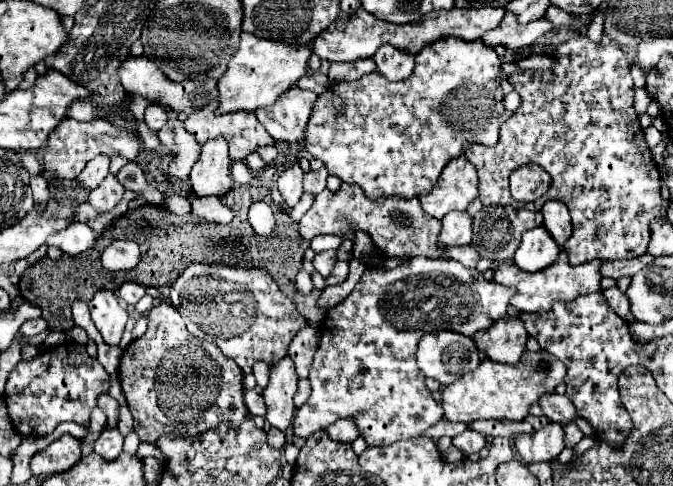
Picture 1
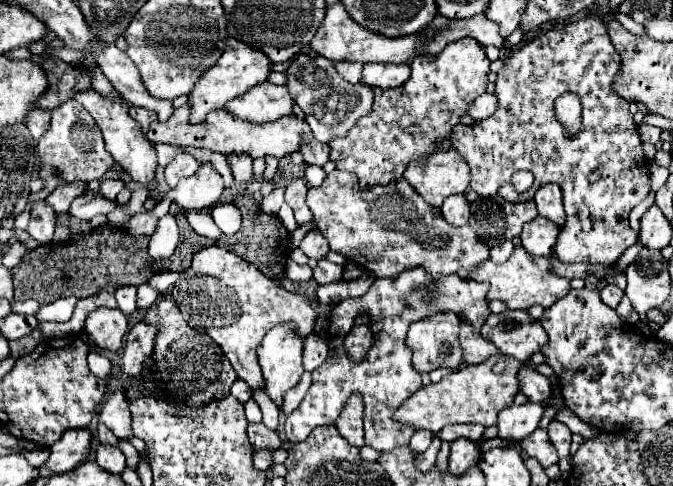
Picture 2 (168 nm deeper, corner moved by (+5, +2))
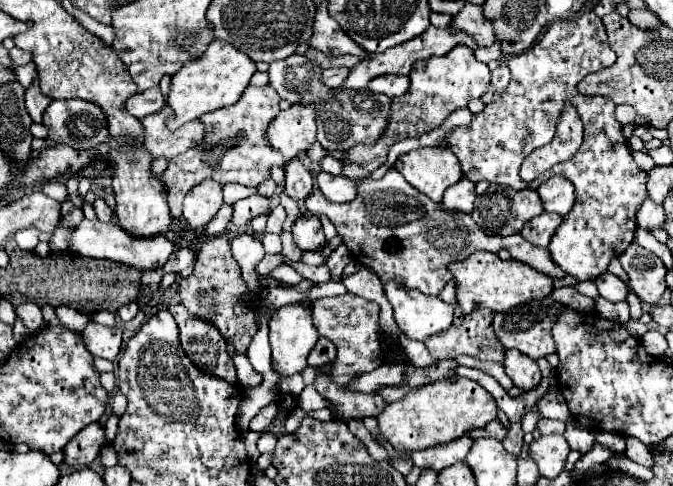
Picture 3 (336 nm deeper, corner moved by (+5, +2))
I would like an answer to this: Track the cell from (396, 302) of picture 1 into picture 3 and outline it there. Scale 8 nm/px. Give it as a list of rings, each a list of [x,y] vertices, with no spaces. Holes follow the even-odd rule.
[[[317,375],[315,389],[327,397],[337,407],[337,421],[351,421],[351,419],[363,419],[363,417],[375,417],[385,409],[385,401],[381,395],[363,395],[363,393],[345,393],[341,385],[335,385],[329,381],[329,375]]]

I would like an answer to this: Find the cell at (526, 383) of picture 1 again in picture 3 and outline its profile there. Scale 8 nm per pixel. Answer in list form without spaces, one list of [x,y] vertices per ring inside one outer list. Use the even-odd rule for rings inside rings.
[[[457,377],[455,381],[429,383],[421,389],[417,389],[417,391],[411,391],[403,401],[387,405],[387,409],[377,415],[377,425],[379,425],[379,431],[381,431],[379,437],[383,441],[391,443],[397,451],[421,451],[421,449],[429,449],[429,447],[435,447],[435,445],[451,443],[451,441],[463,437],[463,435],[467,435],[471,429],[483,429],[495,417],[497,417],[497,403],[489,395],[489,391],[485,391],[479,383],[475,383],[471,379]]]

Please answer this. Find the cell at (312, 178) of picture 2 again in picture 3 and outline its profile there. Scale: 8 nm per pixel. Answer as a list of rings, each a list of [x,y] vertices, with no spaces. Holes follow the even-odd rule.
[[[319,173],[317,175],[317,185],[321,189],[321,193],[335,203],[345,203],[345,201],[353,201],[353,197],[357,195],[357,183],[351,179],[345,179],[341,175],[331,175],[331,173]]]

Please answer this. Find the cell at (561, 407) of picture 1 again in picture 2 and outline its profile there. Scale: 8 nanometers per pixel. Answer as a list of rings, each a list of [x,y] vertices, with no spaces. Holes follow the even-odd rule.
[[[523,367],[519,373],[521,391],[529,397],[529,401],[549,401],[551,385],[545,375],[541,375],[535,367]]]

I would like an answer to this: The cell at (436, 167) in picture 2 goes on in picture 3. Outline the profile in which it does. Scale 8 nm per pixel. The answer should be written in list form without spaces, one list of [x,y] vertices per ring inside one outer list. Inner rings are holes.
[[[425,147],[407,155],[399,155],[395,169],[415,189],[433,201],[441,201],[445,189],[463,177],[457,157],[443,147]]]

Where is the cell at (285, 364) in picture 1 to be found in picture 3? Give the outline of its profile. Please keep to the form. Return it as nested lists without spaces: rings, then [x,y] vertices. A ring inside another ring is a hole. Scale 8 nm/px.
[[[285,305],[273,313],[269,327],[271,327],[269,341],[271,341],[271,349],[273,349],[273,369],[283,377],[301,373],[307,367],[309,351],[313,349],[313,345],[319,339],[317,327],[313,325],[311,309],[303,307],[303,305]]]

